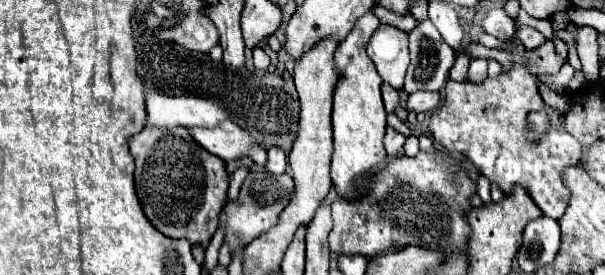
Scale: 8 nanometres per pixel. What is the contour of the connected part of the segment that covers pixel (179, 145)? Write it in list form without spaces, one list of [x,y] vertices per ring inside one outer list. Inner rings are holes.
[[[145,125],[141,133],[129,139],[129,149],[135,159],[135,189],[137,197],[143,205],[143,211],[151,225],[159,229],[167,237],[183,237],[191,245],[207,245],[213,237],[219,221],[219,211],[227,199],[229,177],[225,173],[225,161],[207,153],[185,127],[175,129],[155,129],[153,125]]]

